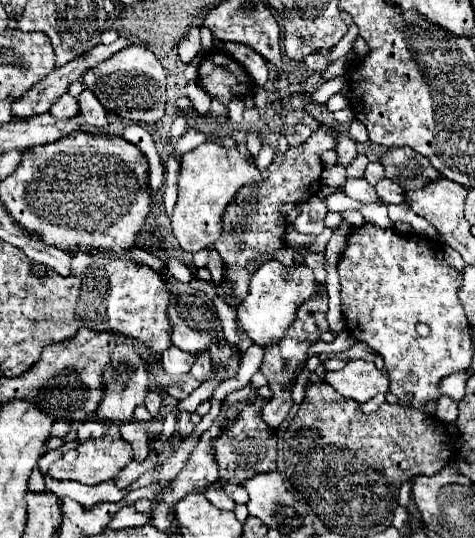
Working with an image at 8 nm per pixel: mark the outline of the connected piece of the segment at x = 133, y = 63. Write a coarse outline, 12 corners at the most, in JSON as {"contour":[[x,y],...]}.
{"contour":[[146,46],[84,74],[106,110],[134,124],[174,118],[166,70]]}

